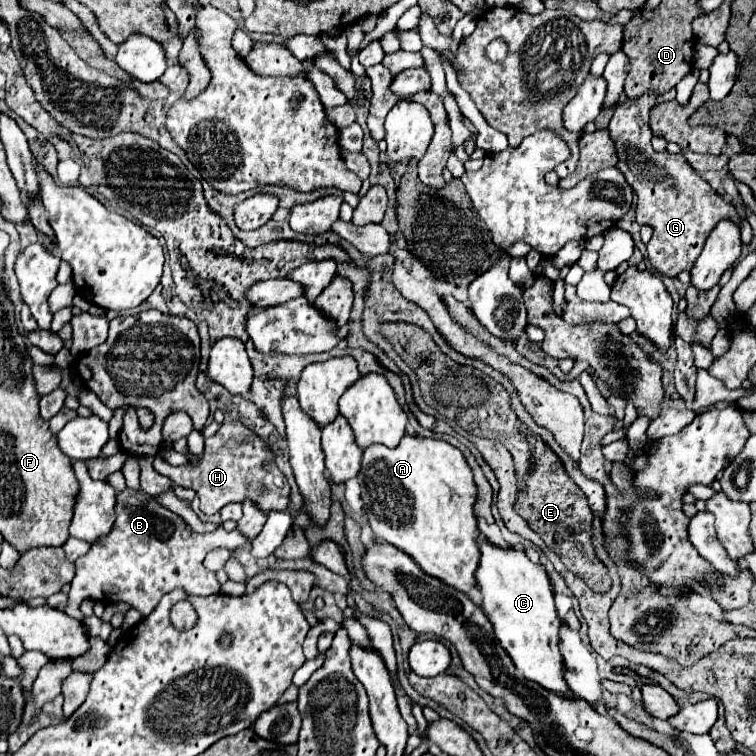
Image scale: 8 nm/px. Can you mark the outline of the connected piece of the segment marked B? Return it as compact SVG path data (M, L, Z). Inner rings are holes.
M126 487L116 497L116 521L114 521L110 533L100 537L90 547L90 551L76 561L76 577L72 579L72 589L68 593L70 601L68 601L68 607L64 613L80 619L82 599L94 599L104 605L126 601L146 617L158 605L162 595L168 593L170 589L184 589L190 595L219 593L221 584L216 581L216 575L214 572L204 569L204 565L202 565L206 553L214 547L232 547L234 549L234 547L244 547L250 543L252 541L244 533L240 533L238 529L226 531L224 527L218 527L214 533L196 533L192 529L188 531L186 521L180 515L166 509L164 505L160 505L152 495L148 495L142 489L128 489Z

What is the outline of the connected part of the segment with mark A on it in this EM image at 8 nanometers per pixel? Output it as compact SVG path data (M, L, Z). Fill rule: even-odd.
M404 435L398 447L370 445L358 473L370 527L382 541L408 553L424 573L464 593L476 585L478 527L474 517L476 485L462 451L442 439Z

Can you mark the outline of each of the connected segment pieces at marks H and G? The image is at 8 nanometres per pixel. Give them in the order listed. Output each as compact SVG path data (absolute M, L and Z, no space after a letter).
M226 423L212 437L206 439L204 455L198 465L172 467L164 459L154 459L154 469L166 477L170 477L176 485L190 487L200 495L200 509L206 515L214 515L224 505L234 501L244 501L250 497L256 501L266 513L268 511L284 511L288 507L290 485L282 471L274 463L272 451L258 439L256 433L250 433L242 423Z
M648 91L638 99L624 99L614 105L614 115L608 125L610 137L614 137L618 149L618 169L624 173L626 181L632 185L638 195L636 205L636 221L640 225L654 227L654 235L648 243L648 259L650 265L666 275L678 277L680 271L690 271L694 261L702 253L702 245L708 233L720 219L736 219L738 213L734 205L726 203L686 161L682 153L672 155L668 151L656 153L650 145L650 127L648 127L648 111L656 105L658 93Z

